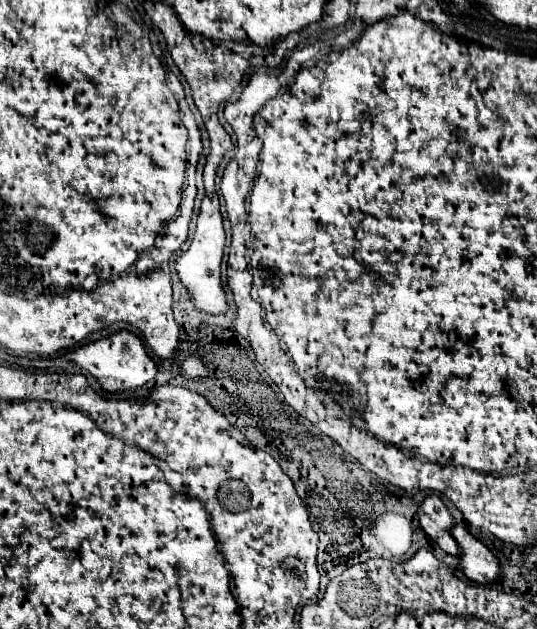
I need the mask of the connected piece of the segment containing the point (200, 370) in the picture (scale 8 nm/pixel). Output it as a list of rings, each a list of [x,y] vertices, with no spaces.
[[[191,354],[181,362],[181,376],[205,378],[205,376],[209,376],[209,370],[207,370],[207,366],[203,364],[203,360],[197,354]]]

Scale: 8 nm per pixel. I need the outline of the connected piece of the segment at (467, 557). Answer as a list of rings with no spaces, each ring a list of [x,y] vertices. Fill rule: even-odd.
[[[455,524],[449,528],[449,534],[453,534],[455,542],[461,544],[461,570],[463,574],[479,584],[495,582],[501,574],[497,558],[489,552],[487,546],[483,546],[477,538],[473,538],[463,524]]]

